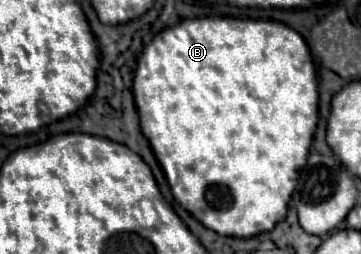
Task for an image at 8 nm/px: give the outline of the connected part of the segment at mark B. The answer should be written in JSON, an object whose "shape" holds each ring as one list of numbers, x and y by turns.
{"shape":[[227,16,187,18,187,20,181,20,173,28,165,28,163,32,159,32,151,40,151,44,143,50,141,58,137,60,137,70,133,78,133,98,135,98,135,106,141,120,141,130,145,138,149,140,161,168,165,170,165,176,169,180,175,200,185,210,189,210,203,226,215,230,217,234,221,232,221,236,249,238,249,236,257,236,261,232,273,230,273,226,285,218,289,198,295,190,299,170,307,162,313,132,319,119,318,74,316,72,311,52,303,36,295,32,291,26,283,22,271,22,271,20,241,20,241,18,227,18]]}

